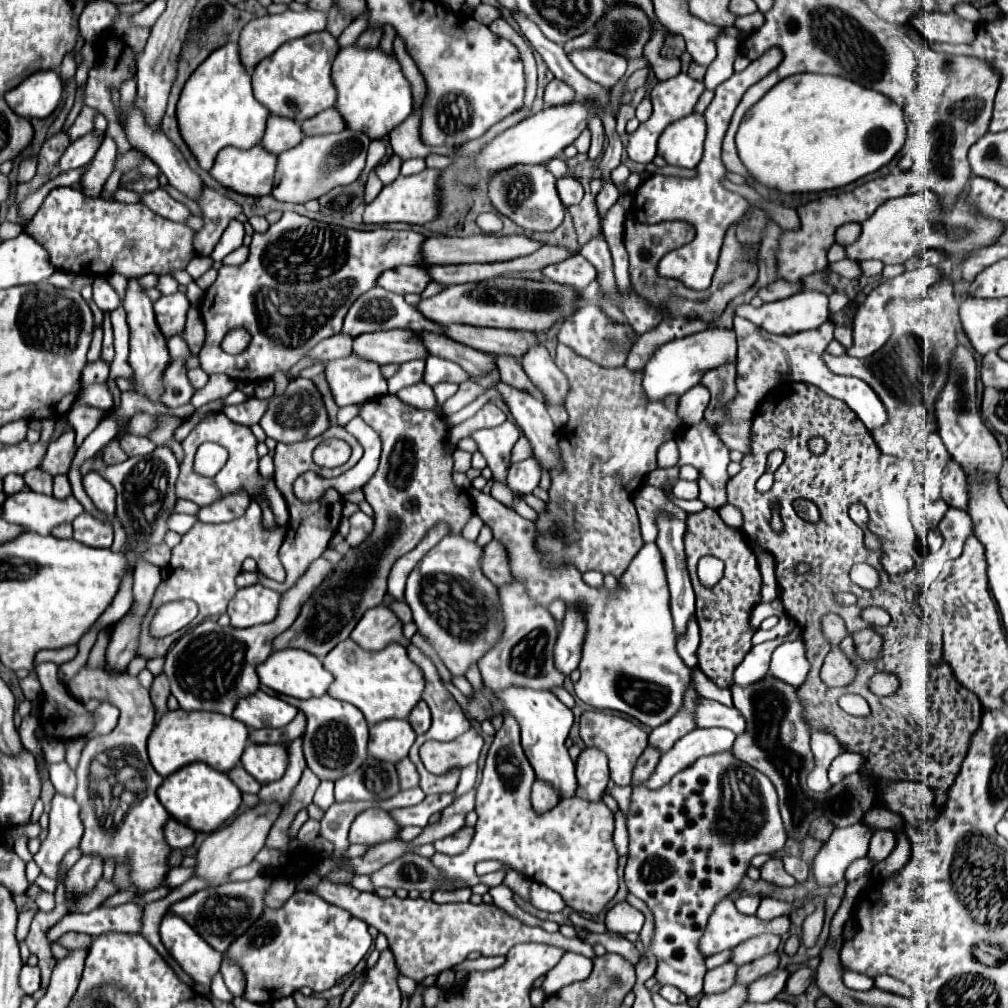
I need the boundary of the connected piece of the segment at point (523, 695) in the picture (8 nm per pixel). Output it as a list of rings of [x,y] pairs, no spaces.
[[[483,688],[481,692],[475,692],[475,698],[469,700],[469,708],[479,722],[491,720],[495,714],[511,712],[521,726],[521,744],[527,760],[535,770],[537,780],[553,784],[559,790],[561,800],[575,796],[577,790],[575,764],[565,748],[565,740],[573,724],[573,712],[553,692],[525,690],[525,688],[509,688],[505,692],[493,692],[489,688]]]

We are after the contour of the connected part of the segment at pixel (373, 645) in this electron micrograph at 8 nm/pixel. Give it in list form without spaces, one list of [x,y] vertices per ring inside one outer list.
[[[387,606],[367,610],[351,632],[351,640],[365,650],[383,650],[391,642],[409,644],[403,636],[403,622]]]

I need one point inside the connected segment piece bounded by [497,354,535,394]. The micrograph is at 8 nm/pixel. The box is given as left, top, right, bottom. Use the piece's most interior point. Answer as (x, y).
(511, 372)

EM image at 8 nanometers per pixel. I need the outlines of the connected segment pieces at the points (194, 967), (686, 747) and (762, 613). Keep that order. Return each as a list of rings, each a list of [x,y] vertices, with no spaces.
[[[173,914],[163,916],[163,922],[161,922],[161,940],[163,940],[165,948],[169,950],[169,954],[179,962],[179,966],[193,978],[193,982],[199,982],[203,986],[211,986],[213,976],[219,972],[221,952],[213,950],[183,918],[173,916]]]
[[[697,728],[683,738],[679,738],[673,748],[661,756],[659,764],[655,766],[651,778],[641,782],[647,788],[661,788],[665,786],[679,770],[687,768],[701,756],[715,754],[721,750],[729,750],[735,742],[735,734],[727,728]]]
[[[777,596],[775,600],[763,602],[763,604],[759,604],[759,606],[753,610],[753,614],[751,614],[751,626],[753,626],[753,628],[759,628],[761,620],[765,620],[767,616],[783,616],[783,614],[785,614],[783,602],[781,602],[781,598]]]

